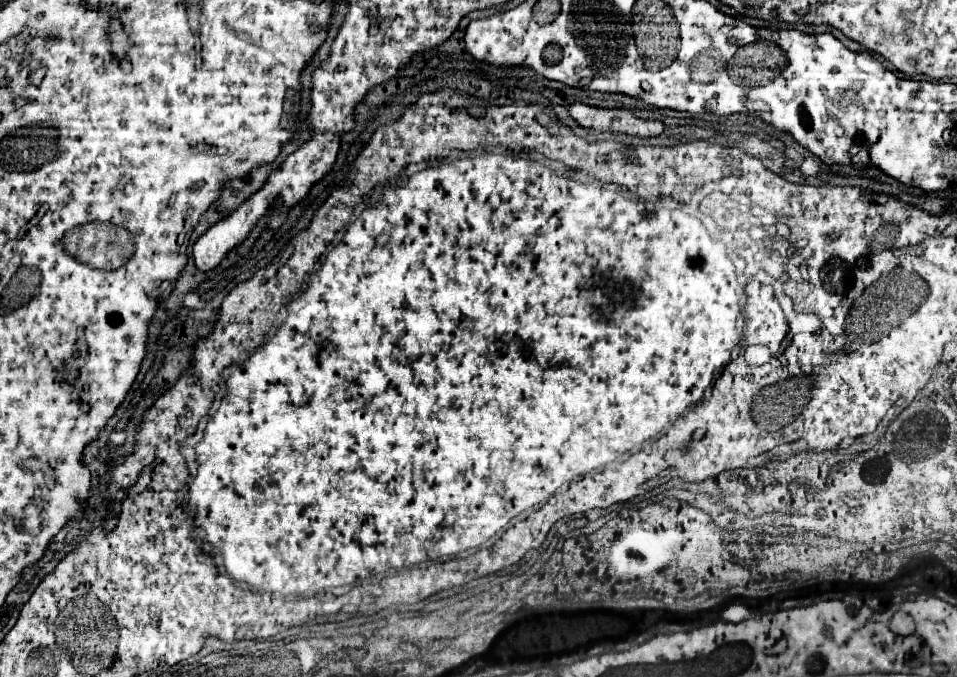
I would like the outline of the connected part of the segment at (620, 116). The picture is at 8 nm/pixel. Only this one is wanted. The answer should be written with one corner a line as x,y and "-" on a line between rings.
582,102
570,106
570,116
584,128
626,132
634,136
658,136
664,130
660,120
642,120
634,116
628,108
596,108

